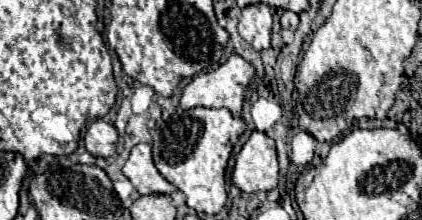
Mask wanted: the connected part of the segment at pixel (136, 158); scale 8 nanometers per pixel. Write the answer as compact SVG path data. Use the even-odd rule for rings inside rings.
M138 143L132 147L130 157L126 165L122 167L122 173L132 181L136 191L140 195L152 195L152 193L174 193L176 187L168 183L158 169L152 163L152 151L148 143Z

